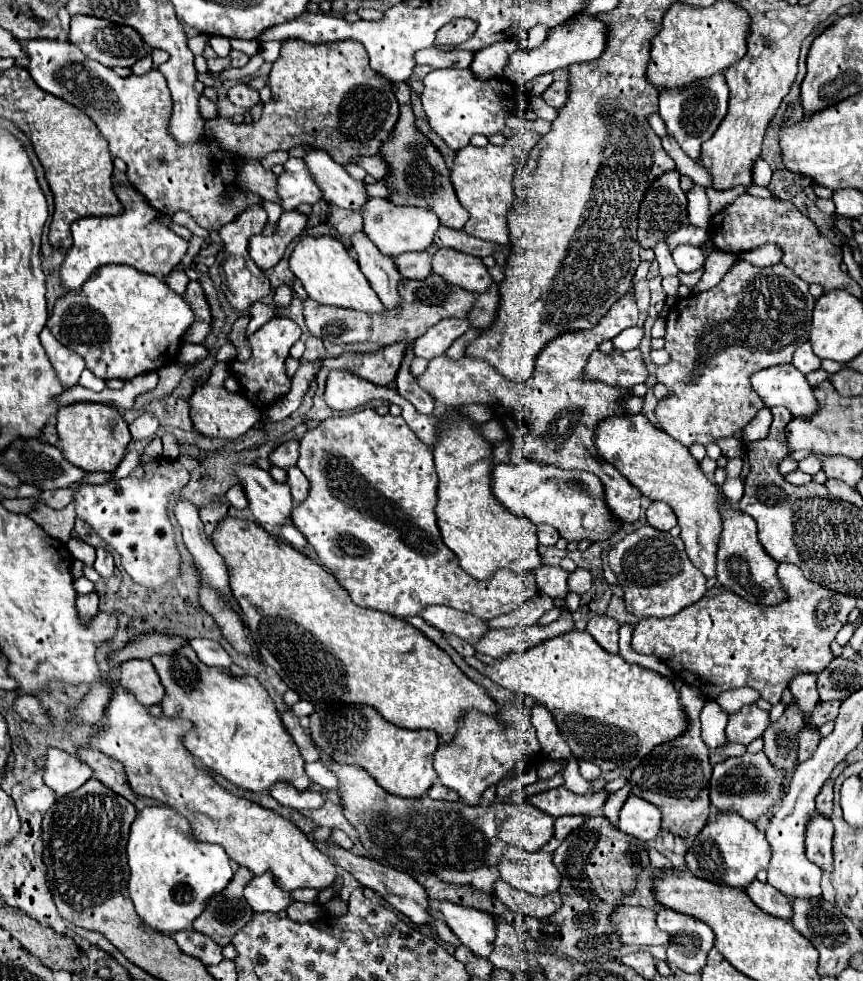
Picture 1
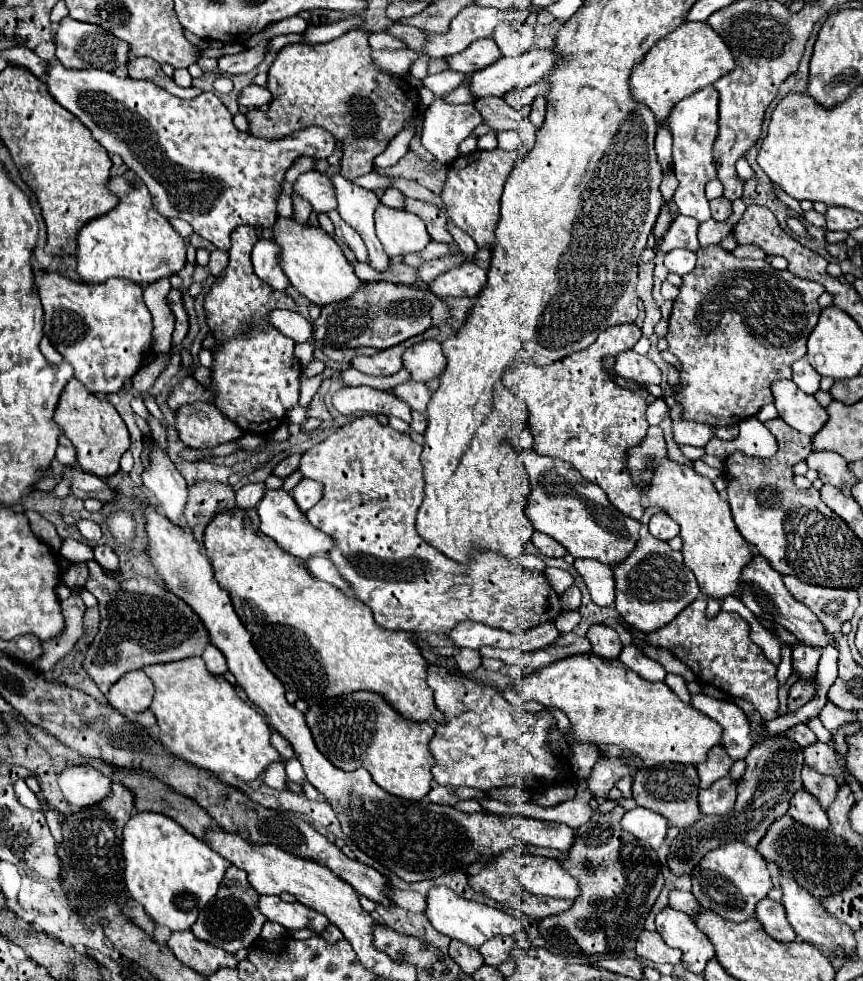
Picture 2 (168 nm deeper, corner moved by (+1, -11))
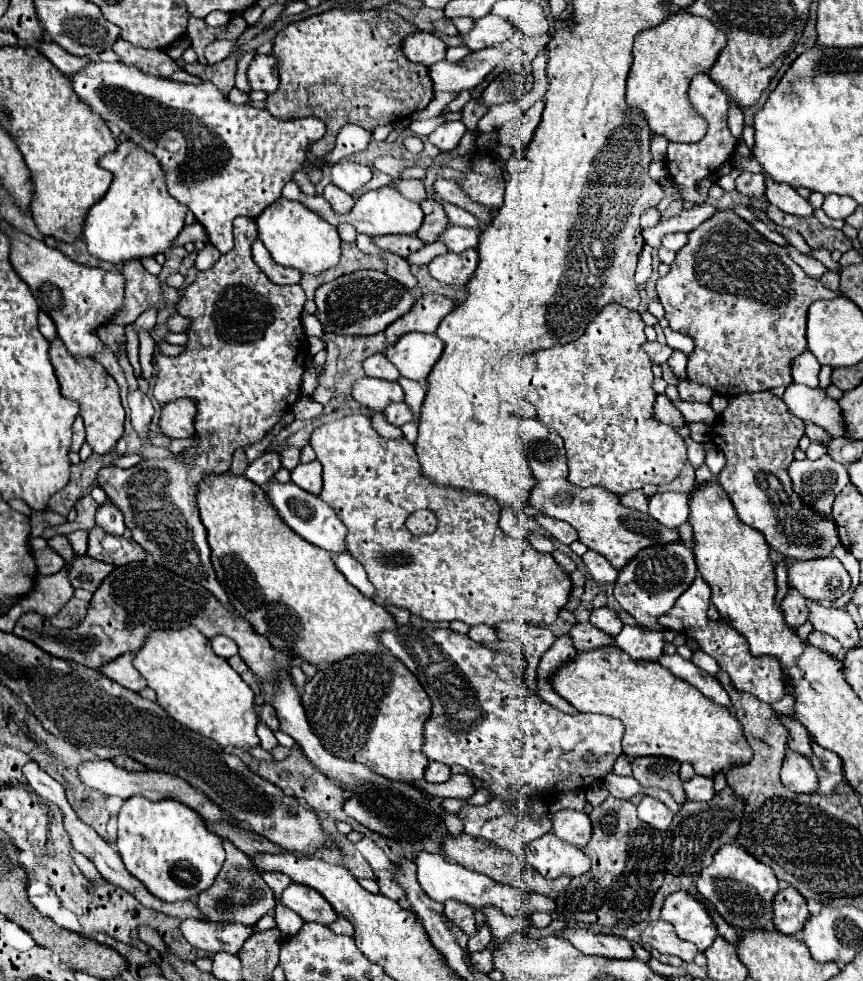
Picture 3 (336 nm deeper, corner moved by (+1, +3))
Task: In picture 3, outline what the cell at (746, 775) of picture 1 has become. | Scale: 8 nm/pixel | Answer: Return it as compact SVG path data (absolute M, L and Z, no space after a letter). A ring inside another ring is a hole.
M693 776L689 782L683 784L683 790L685 790L687 800L709 802L715 796L715 792L713 792L713 780L705 778L705 776Z

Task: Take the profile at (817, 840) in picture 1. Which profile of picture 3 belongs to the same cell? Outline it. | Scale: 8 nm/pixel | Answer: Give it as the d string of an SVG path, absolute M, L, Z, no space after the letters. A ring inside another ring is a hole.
M787 752L781 766L781 782L791 792L815 792L817 790L817 776L809 762L809 758Z

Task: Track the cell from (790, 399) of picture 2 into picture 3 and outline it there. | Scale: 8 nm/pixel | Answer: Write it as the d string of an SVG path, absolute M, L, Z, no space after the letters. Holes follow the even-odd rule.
M791 384L783 394L789 410L801 420L809 420L821 426L829 436L847 436L845 418L837 400L829 398L821 388L805 388L803 384Z

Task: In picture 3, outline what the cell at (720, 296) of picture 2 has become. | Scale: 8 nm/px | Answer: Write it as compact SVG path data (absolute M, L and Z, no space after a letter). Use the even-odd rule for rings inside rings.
M719 210L689 232L687 244L677 252L669 274L657 280L655 292L665 308L669 326L695 340L695 352L689 356L687 364L689 380L705 384L721 396L789 386L791 362L807 348L805 324L809 304L821 298L839 296L839 292L833 292L819 280L807 276L803 268L789 258L783 246L769 242L733 210Z

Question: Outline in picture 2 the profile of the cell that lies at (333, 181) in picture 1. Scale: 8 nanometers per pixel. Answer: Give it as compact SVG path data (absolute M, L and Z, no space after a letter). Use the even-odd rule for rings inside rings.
M339 174L331 176L331 184L337 198L337 212L363 238L369 252L371 266L379 272L387 270L389 256L383 254L383 246L377 240L375 228L373 228L373 212L379 206L379 198L371 190L361 188Z

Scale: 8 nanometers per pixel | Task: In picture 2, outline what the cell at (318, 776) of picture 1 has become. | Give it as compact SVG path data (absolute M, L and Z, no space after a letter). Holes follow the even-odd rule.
M291 758L285 762L285 772L287 772L287 778L293 782L293 784L303 784L305 782L305 772L303 772L303 766L297 758Z

